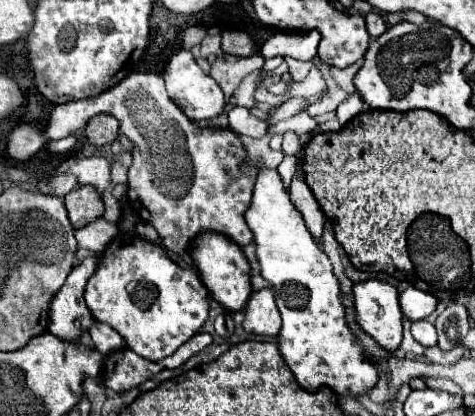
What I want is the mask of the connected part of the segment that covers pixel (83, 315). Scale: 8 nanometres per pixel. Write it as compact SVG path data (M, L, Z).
M85 257L73 267L65 285L59 289L57 297L51 301L49 311L49 331L65 341L75 341L83 331L93 325L91 311L83 299L85 285L97 269L97 257Z

